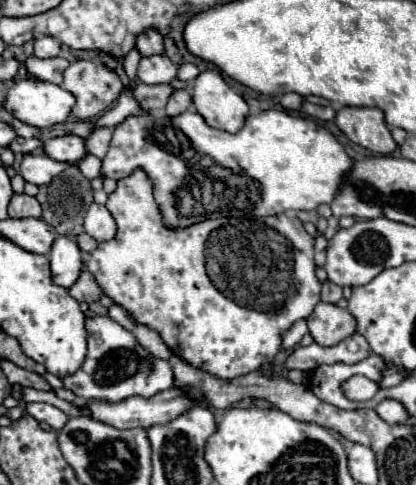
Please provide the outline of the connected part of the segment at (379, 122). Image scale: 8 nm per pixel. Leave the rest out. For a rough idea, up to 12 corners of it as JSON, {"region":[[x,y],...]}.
{"region":[[341,107],[337,127],[357,145],[395,151],[383,111]]}

